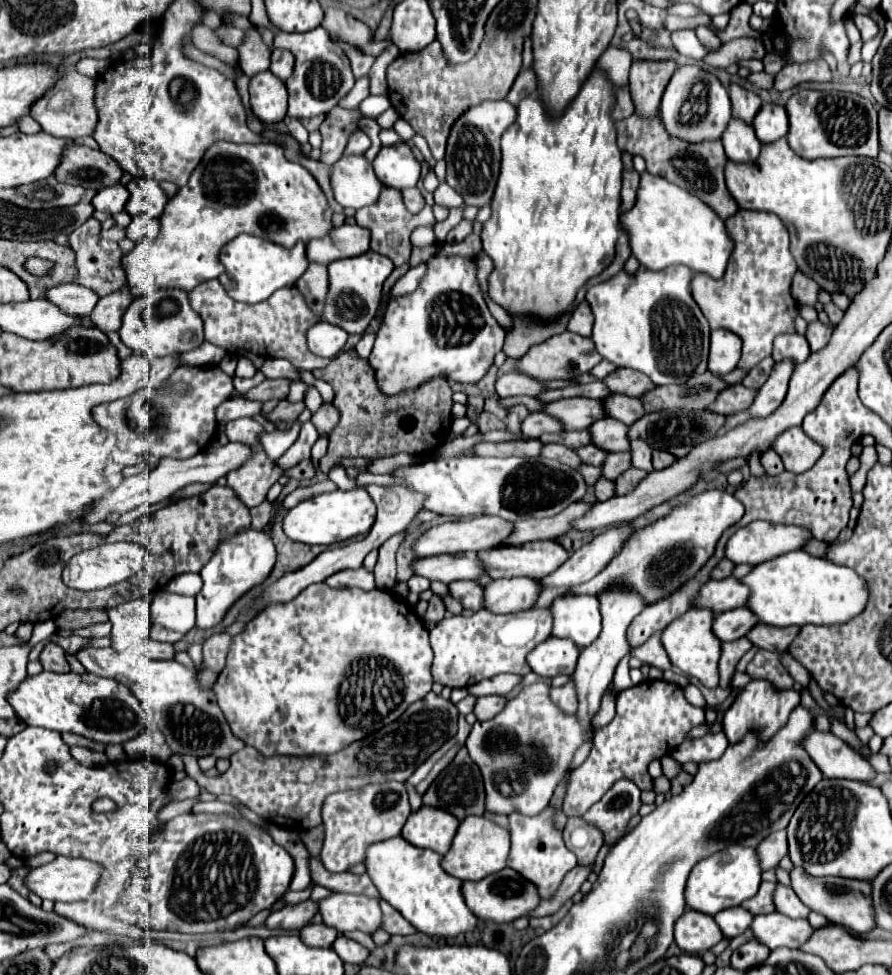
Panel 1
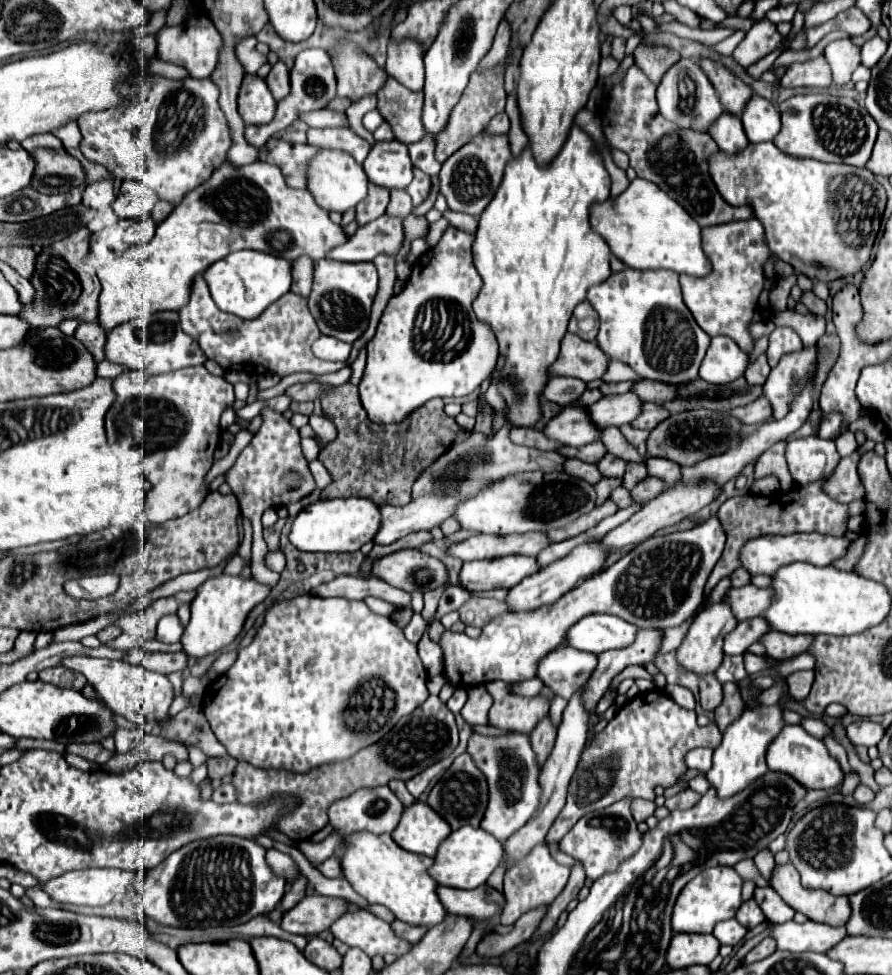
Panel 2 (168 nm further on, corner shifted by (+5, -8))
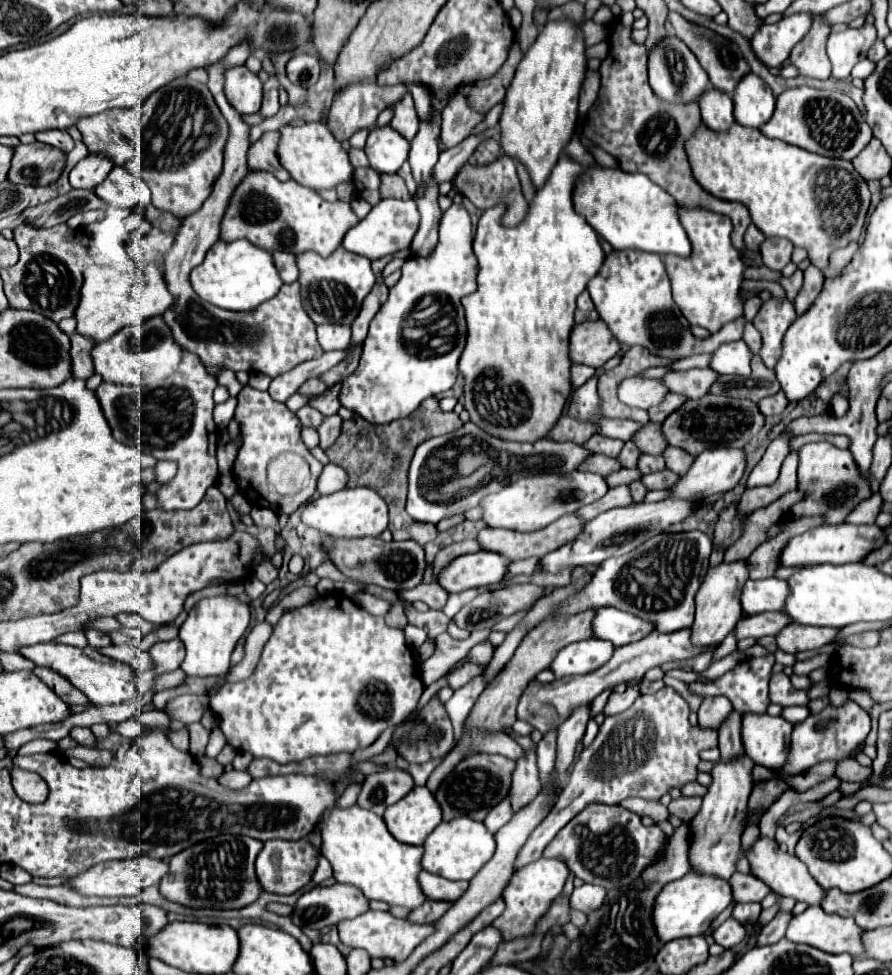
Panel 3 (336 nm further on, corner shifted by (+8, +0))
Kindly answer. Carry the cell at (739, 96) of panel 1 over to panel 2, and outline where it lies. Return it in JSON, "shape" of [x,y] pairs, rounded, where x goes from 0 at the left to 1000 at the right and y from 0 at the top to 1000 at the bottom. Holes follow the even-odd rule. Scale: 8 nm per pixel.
{"shape":[[[789,61],[785,65],[785,69],[794,77],[800,91],[805,93],[805,99],[807,99],[807,104],[812,108],[812,114],[821,116],[821,118],[832,118],[836,106],[845,97],[843,91],[839,87],[834,87],[830,81],[825,81],[818,73],[814,73],[814,69],[809,69],[807,65]]]}

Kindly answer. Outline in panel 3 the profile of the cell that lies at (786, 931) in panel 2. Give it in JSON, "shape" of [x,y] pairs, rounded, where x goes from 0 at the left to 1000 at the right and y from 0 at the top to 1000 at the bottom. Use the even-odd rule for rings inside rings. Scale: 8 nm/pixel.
{"shape":[[[905,930],[882,951],[882,963],[889,967],[905,967],[925,977],[952,977],[959,984],[970,977],[967,957],[954,941],[929,938],[918,930]]]}

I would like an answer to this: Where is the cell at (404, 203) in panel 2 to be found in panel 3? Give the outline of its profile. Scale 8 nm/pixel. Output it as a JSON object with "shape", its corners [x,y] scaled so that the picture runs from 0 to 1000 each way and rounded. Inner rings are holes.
{"shape":[[[429,177],[427,179],[427,204],[434,204],[434,202],[443,202],[443,204],[461,204],[456,192],[454,192],[454,186],[445,179],[445,177]]]}

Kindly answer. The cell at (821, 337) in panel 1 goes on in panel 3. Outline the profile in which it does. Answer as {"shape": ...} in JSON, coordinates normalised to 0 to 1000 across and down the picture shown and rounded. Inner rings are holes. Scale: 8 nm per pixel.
{"shape":[[[907,272],[907,274],[902,276],[900,294],[898,294],[896,303],[891,305],[893,323],[900,323],[900,321],[909,315],[909,311],[914,309],[914,305],[918,303],[918,298],[920,298],[920,294],[923,294],[923,288],[925,288],[925,284],[923,284],[920,276],[916,276],[914,272]]]}

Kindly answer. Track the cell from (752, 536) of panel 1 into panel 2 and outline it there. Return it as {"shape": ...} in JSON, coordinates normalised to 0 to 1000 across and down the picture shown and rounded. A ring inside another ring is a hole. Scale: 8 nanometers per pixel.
{"shape":[[[919,547],[852,549],[852,551],[845,551],[845,553],[836,555],[836,559],[832,559],[832,563],[830,563],[830,577],[832,577],[832,582],[841,590],[850,590],[850,588],[865,590],[872,582],[890,577],[890,575],[926,582],[935,573],[944,571],[948,567],[948,563],[951,563],[951,553],[948,551],[926,551],[926,549],[919,549]]]}

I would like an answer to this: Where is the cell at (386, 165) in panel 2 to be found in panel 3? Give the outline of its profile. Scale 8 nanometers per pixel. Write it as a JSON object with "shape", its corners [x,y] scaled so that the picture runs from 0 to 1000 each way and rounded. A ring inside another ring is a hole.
{"shape":[[[438,128],[420,130],[411,141],[409,157],[423,177],[445,177],[456,165],[459,145]]]}

